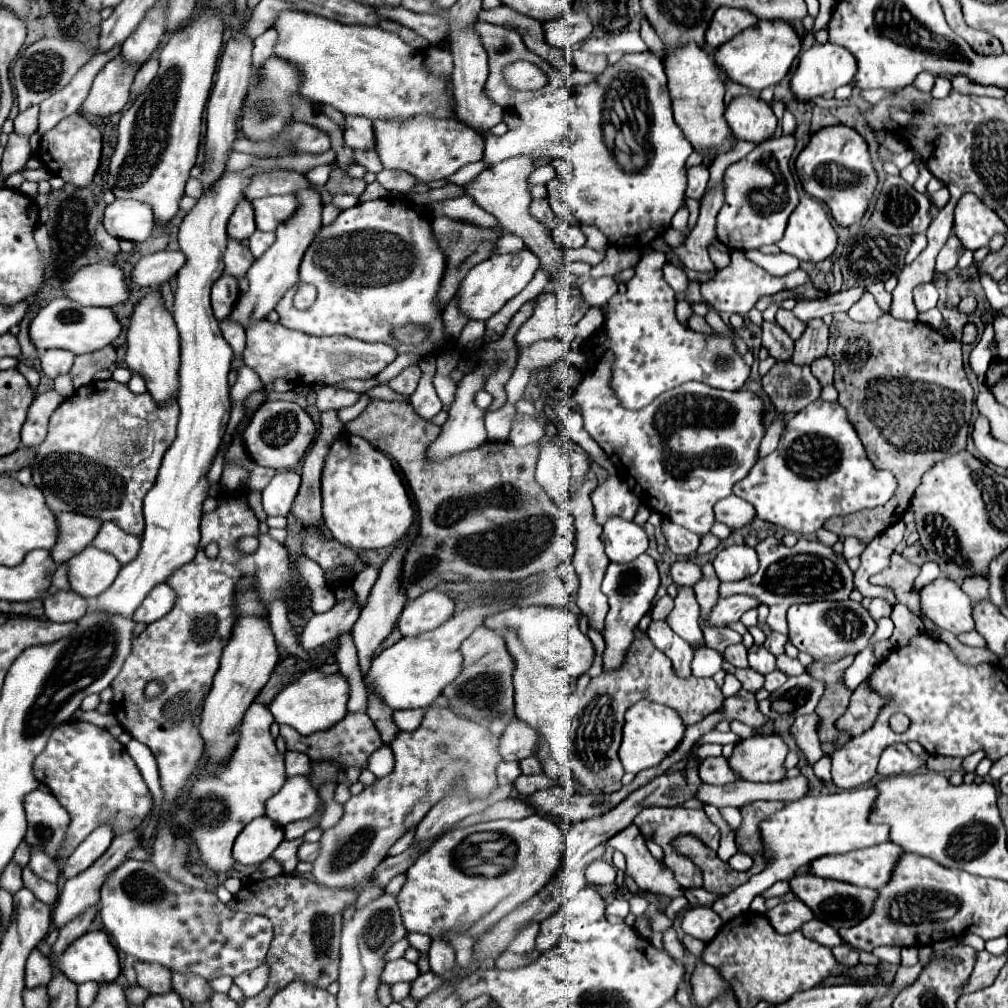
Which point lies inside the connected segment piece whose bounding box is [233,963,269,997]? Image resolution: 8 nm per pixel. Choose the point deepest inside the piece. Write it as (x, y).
(254, 982)

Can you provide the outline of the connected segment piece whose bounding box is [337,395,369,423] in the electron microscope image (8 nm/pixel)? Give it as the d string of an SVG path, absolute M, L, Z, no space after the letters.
M361 395L361 399L353 405L353 407L345 407L345 409L341 409L341 413L337 413L339 417L341 417L341 421L343 423L349 423L349 421L353 421L359 413L361 413L361 409L365 409L365 405L369 403L369 397L365 397L365 395Z

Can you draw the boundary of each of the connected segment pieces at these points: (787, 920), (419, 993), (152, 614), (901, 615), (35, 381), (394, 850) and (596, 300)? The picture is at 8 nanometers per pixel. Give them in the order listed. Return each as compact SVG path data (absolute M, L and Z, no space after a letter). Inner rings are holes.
M793 899L789 903L779 903L777 907L769 909L767 919L777 933L791 933L801 929L803 923L811 921L813 911L809 911L809 907L803 901Z
M429 971L429 973L419 975L419 977L411 983L411 993L409 993L409 997L419 1003L419 1001L423 1001L425 997L429 997L433 991L435 991L435 973Z
M161 583L161 585L155 585L147 599L137 607L137 613L133 613L133 621L135 623L151 623L151 621L157 621L159 617L163 617L165 613L171 611L173 607L173 601L175 601L175 593L173 589L169 589L169 585Z
M895 605L893 607L893 613L891 613L891 619L895 623L895 631L891 635L891 644L894 647L900 647L905 645L913 635L919 635L925 631L923 623L919 617L915 617L905 605Z
M21 361L17 369L25 375L25 379L29 381L29 385L31 385L33 389L37 389L37 387L39 387L39 373L37 373L33 367L29 367L27 363L23 363L23 361Z
M409 831L409 833L405 833L391 849L389 849L389 855L399 855L399 853L403 853L405 849L409 849L409 845L411 845L411 841L413 841L413 831Z
M599 277L599 279L589 279L581 285L581 293L585 301L593 307L603 307L609 303L609 299L617 293L617 283L613 277Z

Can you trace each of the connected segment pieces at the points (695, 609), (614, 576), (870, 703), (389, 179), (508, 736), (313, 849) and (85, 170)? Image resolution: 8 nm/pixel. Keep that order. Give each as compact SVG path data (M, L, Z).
M679 587L675 609L669 613L667 623L679 637L689 641L691 645L703 641L703 633L699 629L699 603L695 601L691 587Z
M643 553L633 563L625 563L625 565L609 563L601 587L601 591L609 597L609 607L611 607L607 615L607 629L605 629L605 657L603 657L605 669L619 667L625 651L633 641L633 629L639 625L641 617L649 611L657 587L659 587L659 571L651 555Z
M861 683L851 695L847 713L835 723L835 727L849 735L859 735L873 725L883 703L885 699L877 697L865 683Z
M381 171L377 175L377 181L387 189L387 191L399 191L399 193L409 193L415 185L417 185L417 179L405 171Z
M515 719L501 733L497 751L501 755L501 761L521 761L533 755L535 745L537 745L537 733L523 721Z
M303 843L303 845L299 847L299 859L301 859L301 861L315 861L319 849L321 849L319 843Z
M73 113L59 121L49 133L41 137L37 157L43 161L43 165L53 173L65 179L65 183L73 183L75 187L89 187L99 163L101 163L101 147L103 147L103 135L101 131L91 125L83 115Z

